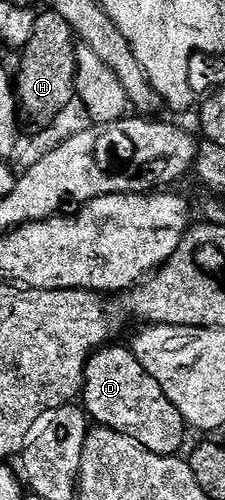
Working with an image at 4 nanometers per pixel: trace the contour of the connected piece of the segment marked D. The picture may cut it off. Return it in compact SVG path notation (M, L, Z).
M109 344L99 350L93 350L84 369L84 388L82 406L89 419L97 426L105 426L122 436L130 436L142 448L155 454L176 456L181 453L186 423L184 417L166 400L166 392L138 364L127 345Z

